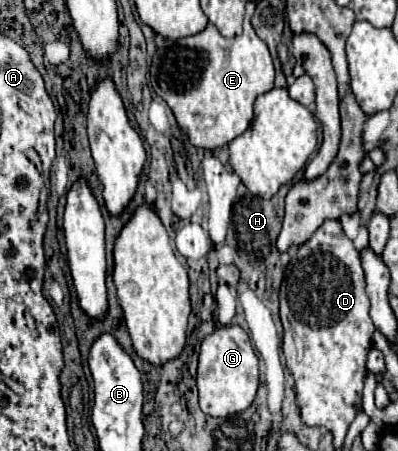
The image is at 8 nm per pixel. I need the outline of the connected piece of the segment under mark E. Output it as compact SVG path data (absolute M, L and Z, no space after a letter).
M250 16L244 20L244 32L234 38L224 38L214 24L208 24L202 32L178 40L164 40L162 48L152 58L150 84L154 92L170 106L178 126L188 134L196 148L220 148L240 136L252 122L254 100L274 88L274 66L268 46L258 38L250 24Z

